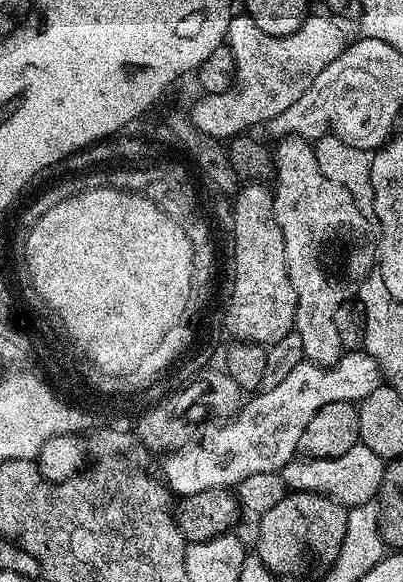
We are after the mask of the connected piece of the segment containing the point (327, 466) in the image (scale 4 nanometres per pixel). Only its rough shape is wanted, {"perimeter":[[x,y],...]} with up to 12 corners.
{"perimeter":[[352,447],[343,457],[294,457],[279,474],[289,491],[346,507],[378,498],[386,460]]}

